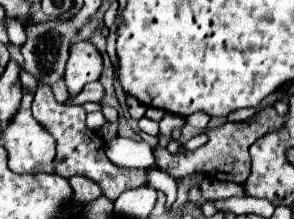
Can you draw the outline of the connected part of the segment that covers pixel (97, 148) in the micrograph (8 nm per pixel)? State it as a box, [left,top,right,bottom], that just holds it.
[33,85,147,201]

